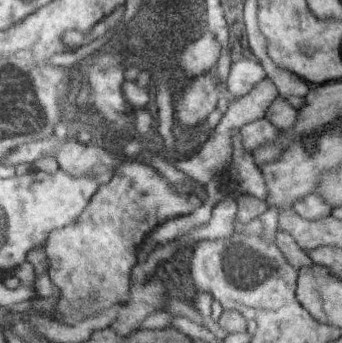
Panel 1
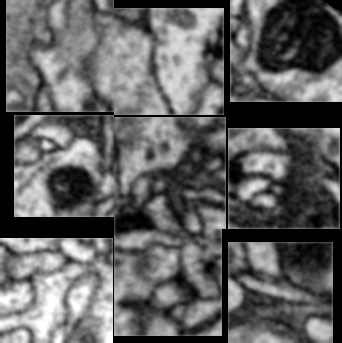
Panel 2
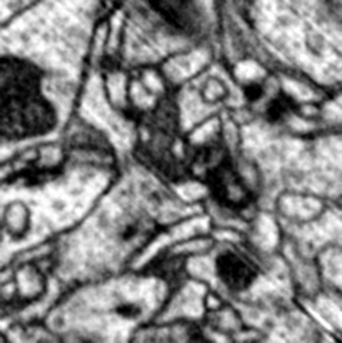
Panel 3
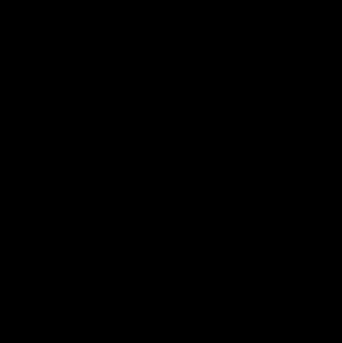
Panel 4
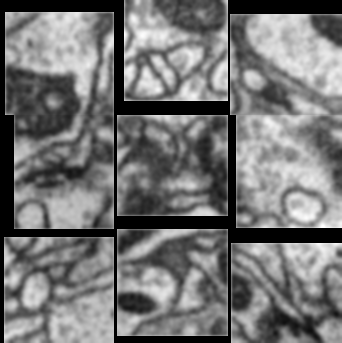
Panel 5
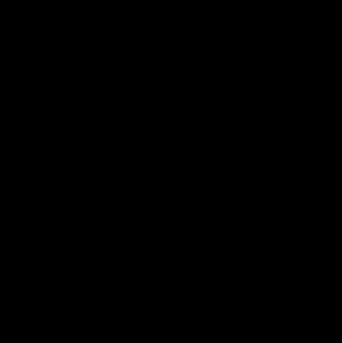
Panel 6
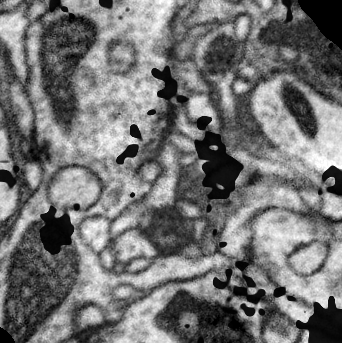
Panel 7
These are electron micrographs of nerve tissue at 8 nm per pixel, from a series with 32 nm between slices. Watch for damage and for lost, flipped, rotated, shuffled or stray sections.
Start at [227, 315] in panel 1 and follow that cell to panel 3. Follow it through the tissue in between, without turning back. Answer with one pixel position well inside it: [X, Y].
[226, 319]

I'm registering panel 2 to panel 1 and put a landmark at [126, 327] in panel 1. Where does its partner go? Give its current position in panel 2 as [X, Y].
[46, 63]

